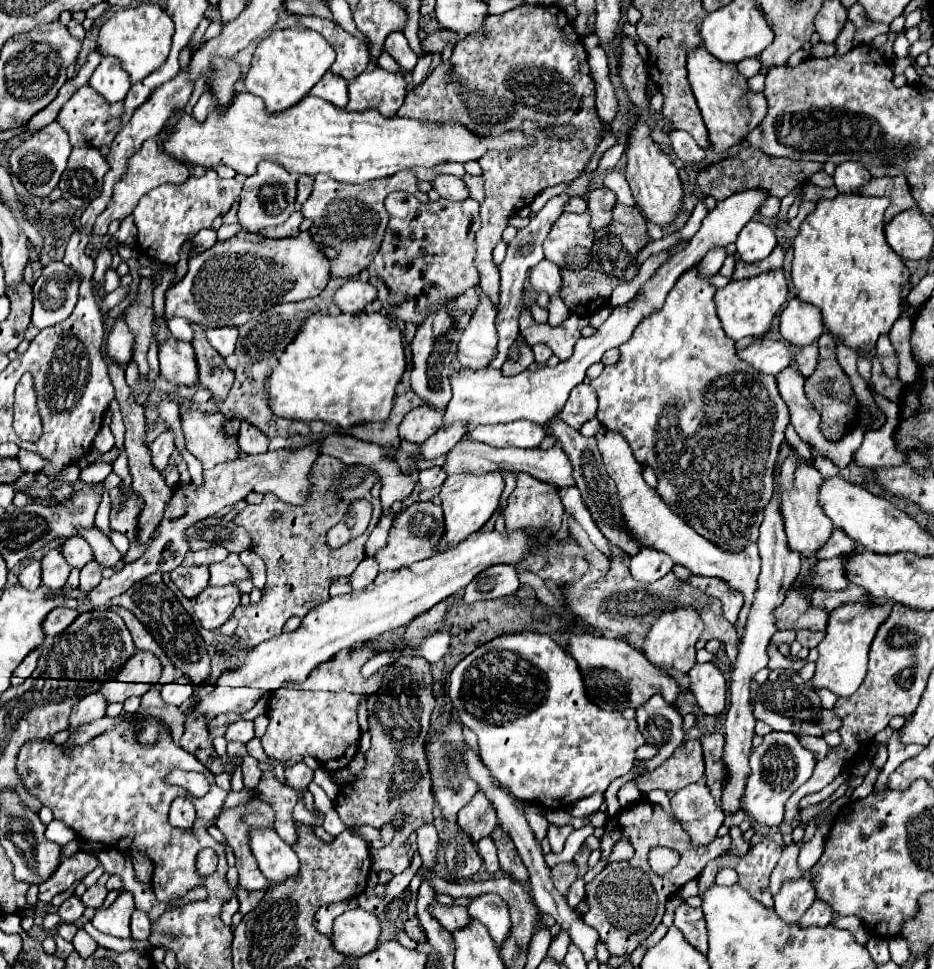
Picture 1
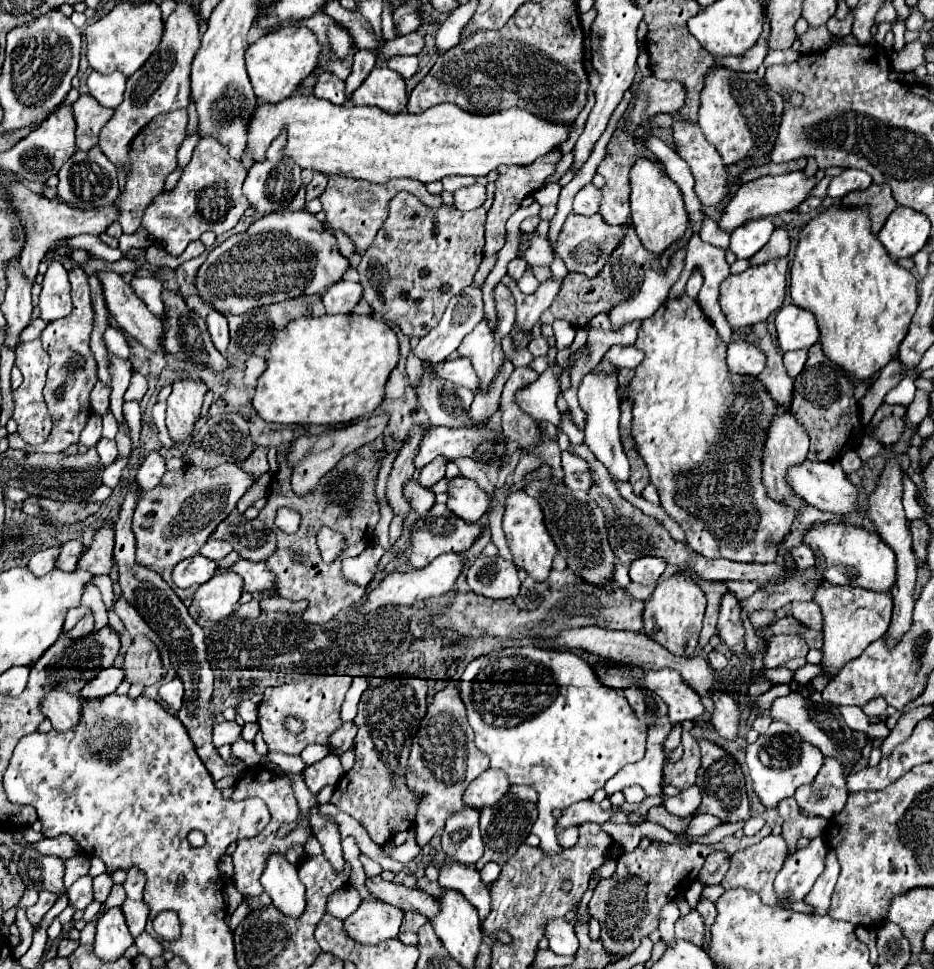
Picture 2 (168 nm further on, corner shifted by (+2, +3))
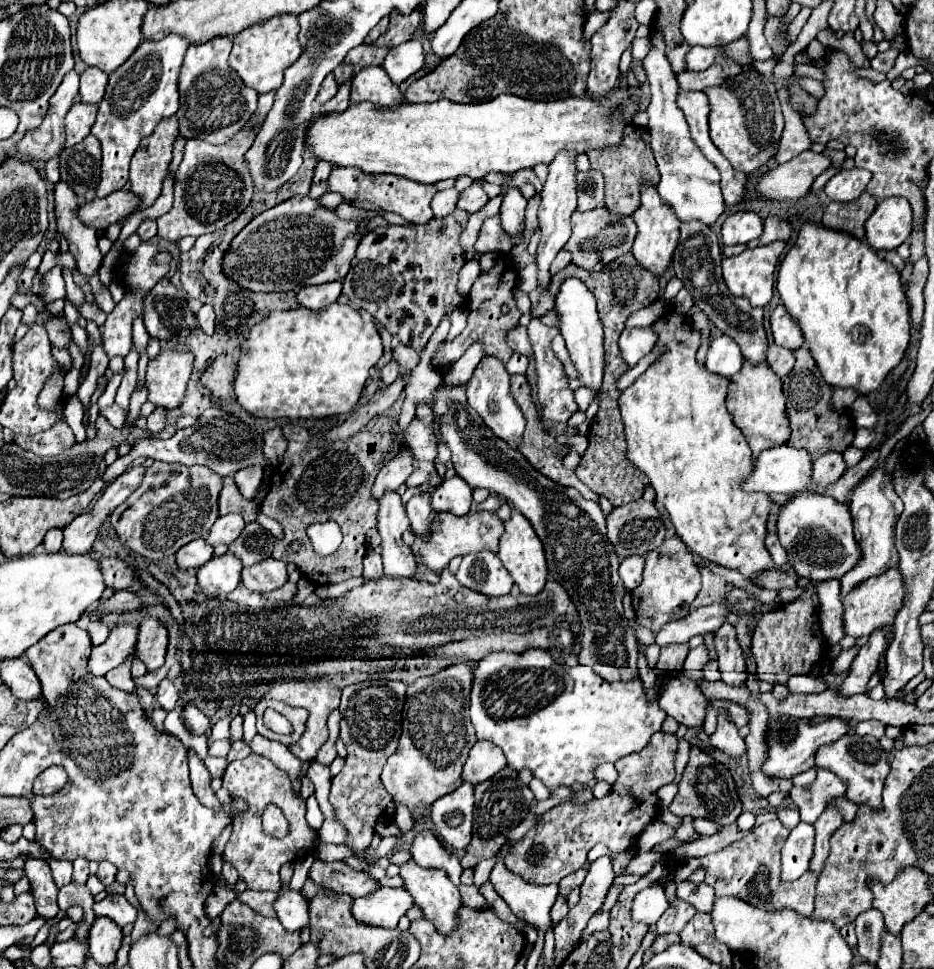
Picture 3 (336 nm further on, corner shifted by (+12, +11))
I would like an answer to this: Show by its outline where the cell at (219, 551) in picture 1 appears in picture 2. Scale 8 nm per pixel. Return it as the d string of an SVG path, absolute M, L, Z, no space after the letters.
M210 538L210 540L202 546L202 550L200 550L200 554L202 554L202 556L206 556L206 558L210 558L210 560L214 560L214 562L220 562L220 560L222 560L222 558L226 558L230 552L232 552L230 542L212 540L212 538Z

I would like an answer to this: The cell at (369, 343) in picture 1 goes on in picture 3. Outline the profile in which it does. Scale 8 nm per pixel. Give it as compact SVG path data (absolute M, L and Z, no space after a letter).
M342 280L326 282L320 286L306 286L298 292L298 302L306 308L272 312L264 322L250 330L250 336L244 342L244 352L238 360L238 378L234 382L236 400L244 410L258 418L290 420L323 419L354 410L368 380L368 372L382 358L384 346L374 322L364 322L354 308L336 302L340 292Z

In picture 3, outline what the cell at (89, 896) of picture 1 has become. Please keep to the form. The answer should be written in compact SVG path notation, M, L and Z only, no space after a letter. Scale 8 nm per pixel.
M100 862L100 864L98 864L96 878L98 878L104 886L108 886L108 884L112 884L112 882L114 882L116 872L118 872L118 868L116 868L116 866L112 866L110 862Z

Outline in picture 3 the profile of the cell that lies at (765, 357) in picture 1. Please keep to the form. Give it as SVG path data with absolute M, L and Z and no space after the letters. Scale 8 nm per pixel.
M728 336L714 338L708 348L706 368L720 376L732 378L742 368L742 354L740 354L738 344Z

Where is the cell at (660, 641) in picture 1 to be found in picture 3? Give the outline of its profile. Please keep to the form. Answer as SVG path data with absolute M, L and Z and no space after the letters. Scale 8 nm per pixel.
M678 536L668 538L662 546L654 548L646 556L644 578L640 586L632 590L632 604L640 626L658 632L664 624L688 616L690 604L694 602L698 590L700 590L700 570L698 564L694 562L694 556Z

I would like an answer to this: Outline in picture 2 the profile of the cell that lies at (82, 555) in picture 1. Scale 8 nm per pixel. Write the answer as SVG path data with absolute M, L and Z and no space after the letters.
M104 524L96 532L92 546L82 554L82 558L78 562L78 568L88 570L96 576L110 574L110 570L114 566L112 550L114 550L114 530L112 530L110 524Z

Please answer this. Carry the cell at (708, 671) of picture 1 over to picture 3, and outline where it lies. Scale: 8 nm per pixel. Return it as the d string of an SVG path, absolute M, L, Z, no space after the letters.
M726 710L718 714L718 726L710 736L710 744L732 758L740 758L746 750L744 740L738 736L738 728L732 724L732 718Z

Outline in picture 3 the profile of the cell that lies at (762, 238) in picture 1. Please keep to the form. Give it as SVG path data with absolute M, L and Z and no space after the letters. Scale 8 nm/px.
M734 212L722 224L722 242L726 246L748 244L762 234L762 218L756 212Z

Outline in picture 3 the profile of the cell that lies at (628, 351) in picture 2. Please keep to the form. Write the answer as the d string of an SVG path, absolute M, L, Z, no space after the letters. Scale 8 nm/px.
M650 326L646 328L624 328L620 334L620 354L628 366L636 366L640 358L650 354L654 348L656 334L652 332Z

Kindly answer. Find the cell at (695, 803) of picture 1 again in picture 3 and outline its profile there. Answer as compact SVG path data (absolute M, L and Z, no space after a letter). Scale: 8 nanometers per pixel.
M666 784L666 786L662 786L662 788L658 790L660 806L662 806L662 808L668 808L668 804L674 800L676 792L678 792L678 786L676 786L676 784Z

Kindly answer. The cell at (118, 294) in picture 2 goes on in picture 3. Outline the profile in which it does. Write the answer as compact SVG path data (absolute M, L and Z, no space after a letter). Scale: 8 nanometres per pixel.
M62 182L56 184L54 190L56 198L56 214L58 214L58 232L64 234L66 240L70 240L70 252L78 262L78 272L86 278L92 274L98 274L102 266L102 254L98 250L98 238L96 230L84 226L76 218L76 194Z

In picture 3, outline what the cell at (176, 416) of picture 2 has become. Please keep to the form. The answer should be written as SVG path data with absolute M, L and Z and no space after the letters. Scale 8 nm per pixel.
M164 350L150 364L146 372L148 400L154 406L174 410L182 404L192 376L194 356L188 350Z

